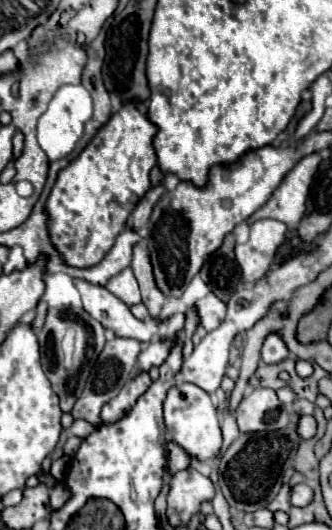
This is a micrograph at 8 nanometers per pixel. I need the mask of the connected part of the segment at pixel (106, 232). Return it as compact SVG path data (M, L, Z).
M131 100L125 102L123 108L119 108L115 114L111 114L109 122L99 128L99 132L93 136L93 140L83 148L83 152L59 172L59 178L49 194L47 200L47 214L49 214L49 230L51 230L51 242L63 252L65 262L71 266L93 266L103 258L103 254L113 246L117 234L127 224L127 218L131 216L131 210L143 198L143 194L149 190L151 180L149 172L157 164L157 154L153 148L153 136L157 132L157 126L149 120L145 112L139 110L141 102Z

